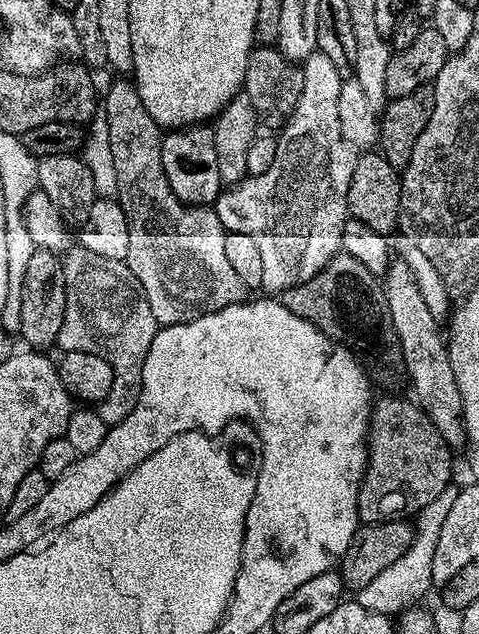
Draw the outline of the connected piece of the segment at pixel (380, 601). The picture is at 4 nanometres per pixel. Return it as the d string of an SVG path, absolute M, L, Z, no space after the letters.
M449 489L443 491L430 505L423 507L414 519L414 534L410 549L390 565L390 569L382 569L370 585L355 592L355 602L361 603L366 609L374 613L382 613L389 617L405 610L413 604L413 601L420 601L420 598L427 593L428 587L433 586L432 562L434 561L434 549L438 545L438 533L442 533L442 521L446 521L446 513L450 513L450 505L454 505L456 491Z

